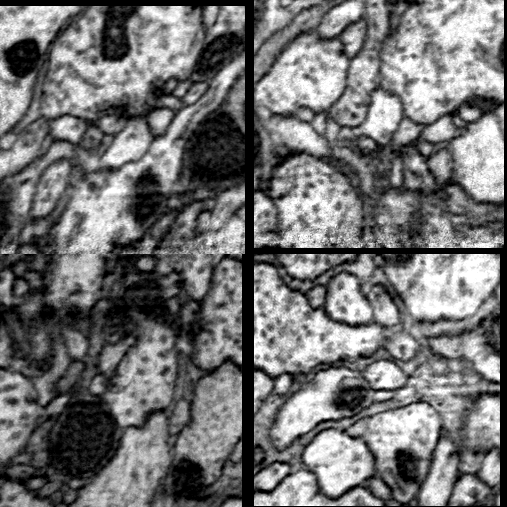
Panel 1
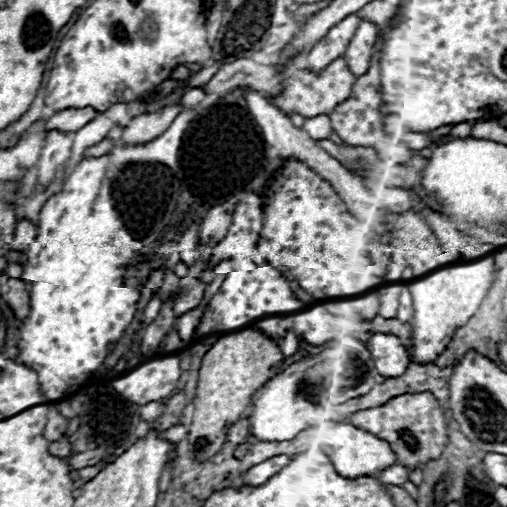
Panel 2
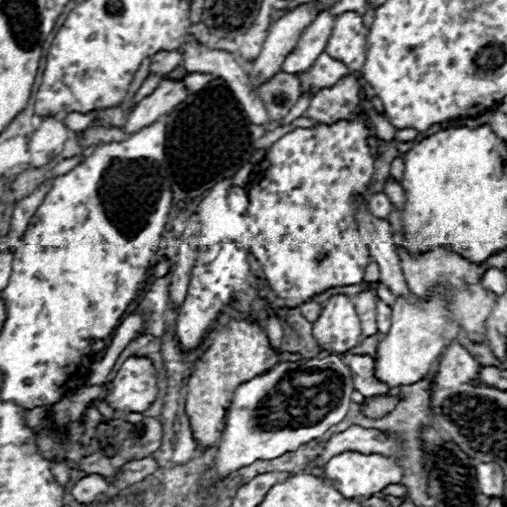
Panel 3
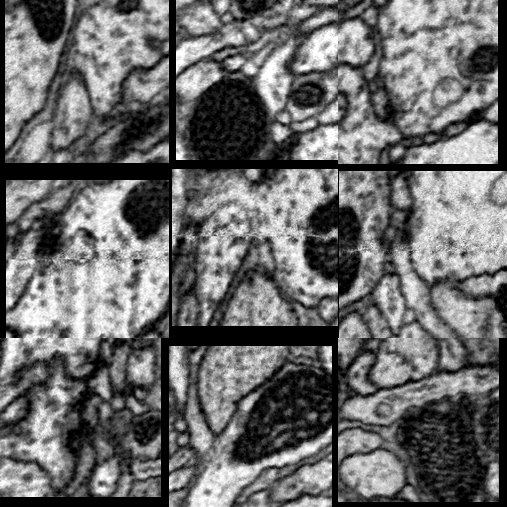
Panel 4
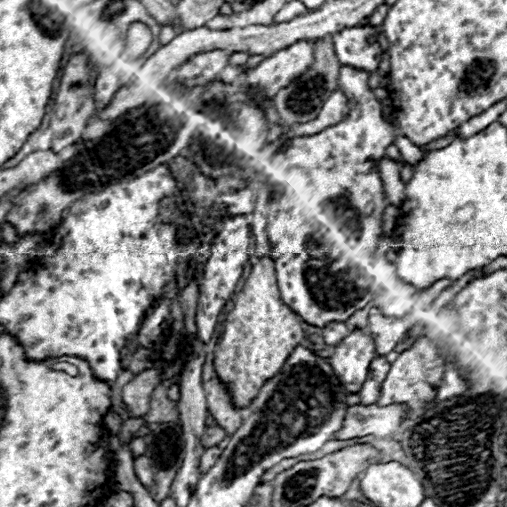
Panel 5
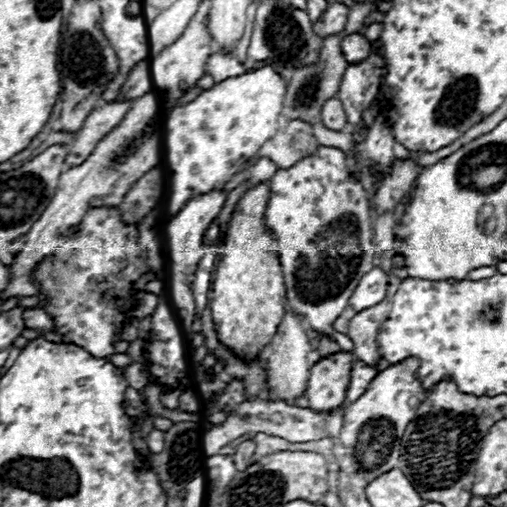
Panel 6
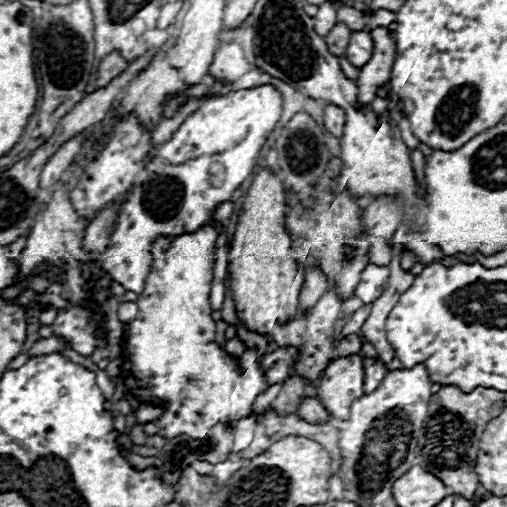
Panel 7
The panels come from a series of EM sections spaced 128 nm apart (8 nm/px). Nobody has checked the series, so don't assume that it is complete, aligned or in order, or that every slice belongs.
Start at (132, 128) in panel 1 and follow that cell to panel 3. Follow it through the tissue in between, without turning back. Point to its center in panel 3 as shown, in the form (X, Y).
(161, 102)

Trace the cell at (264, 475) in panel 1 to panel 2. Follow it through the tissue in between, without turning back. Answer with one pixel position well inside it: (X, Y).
(260, 474)

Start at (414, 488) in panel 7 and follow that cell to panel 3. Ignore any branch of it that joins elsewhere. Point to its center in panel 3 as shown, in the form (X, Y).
(356, 474)

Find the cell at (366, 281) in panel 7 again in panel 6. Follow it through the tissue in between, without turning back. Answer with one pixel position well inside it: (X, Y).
(374, 286)

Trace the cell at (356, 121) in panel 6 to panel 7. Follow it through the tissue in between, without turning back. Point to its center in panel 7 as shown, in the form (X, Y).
(378, 70)

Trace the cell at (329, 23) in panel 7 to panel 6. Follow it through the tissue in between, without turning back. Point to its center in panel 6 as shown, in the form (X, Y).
(316, 4)

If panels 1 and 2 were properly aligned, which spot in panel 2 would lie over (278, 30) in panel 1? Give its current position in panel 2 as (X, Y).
(280, 36)

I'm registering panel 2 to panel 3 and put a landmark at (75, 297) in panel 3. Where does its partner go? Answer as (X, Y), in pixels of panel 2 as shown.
(97, 298)

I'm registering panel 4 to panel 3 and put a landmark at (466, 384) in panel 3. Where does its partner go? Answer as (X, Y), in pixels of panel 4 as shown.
(472, 384)

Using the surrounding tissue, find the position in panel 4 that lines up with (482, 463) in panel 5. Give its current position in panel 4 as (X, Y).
(469, 453)

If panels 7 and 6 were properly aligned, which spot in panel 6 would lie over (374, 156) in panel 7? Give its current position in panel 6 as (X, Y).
(363, 164)

